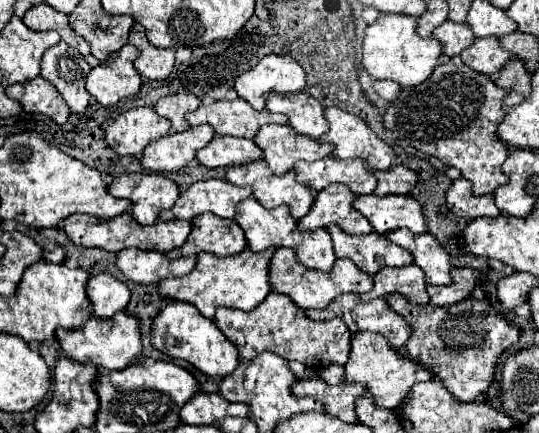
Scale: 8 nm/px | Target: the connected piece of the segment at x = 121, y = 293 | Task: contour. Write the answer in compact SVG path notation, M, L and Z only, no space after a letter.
M93 276L87 282L87 298L91 302L91 316L97 320L111 318L129 304L129 288L113 276Z

